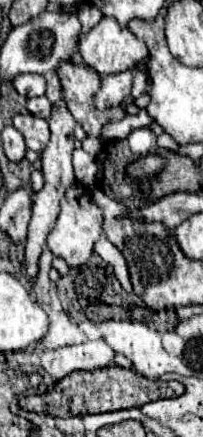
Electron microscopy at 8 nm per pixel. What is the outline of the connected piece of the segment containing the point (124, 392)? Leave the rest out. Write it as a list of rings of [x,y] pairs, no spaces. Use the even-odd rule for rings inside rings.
[[[107,366],[99,368],[95,372],[71,372],[69,376],[61,378],[53,392],[49,394],[53,400],[49,400],[47,412],[69,418],[69,416],[85,416],[85,414],[101,414],[101,412],[113,412],[123,408],[141,408],[147,402],[159,400],[161,390],[157,380],[149,380],[145,376],[139,376],[135,370],[119,368],[119,366]]]

